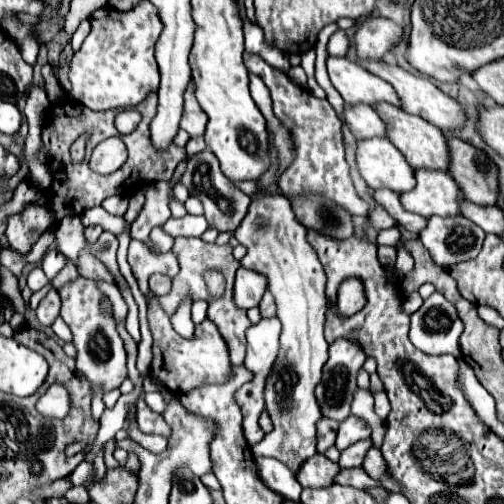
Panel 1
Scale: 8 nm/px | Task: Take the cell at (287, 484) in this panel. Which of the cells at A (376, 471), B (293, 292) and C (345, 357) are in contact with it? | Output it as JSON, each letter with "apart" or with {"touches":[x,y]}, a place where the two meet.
{"A":"apart","B":{"touches":[278,460]},"C":"apart"}

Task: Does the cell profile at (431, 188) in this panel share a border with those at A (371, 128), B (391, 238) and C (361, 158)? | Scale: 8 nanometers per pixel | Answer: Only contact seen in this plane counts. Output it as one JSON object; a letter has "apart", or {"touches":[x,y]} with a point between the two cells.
{"A":"apart","B":"apart","C":{"touches":[414,185]}}

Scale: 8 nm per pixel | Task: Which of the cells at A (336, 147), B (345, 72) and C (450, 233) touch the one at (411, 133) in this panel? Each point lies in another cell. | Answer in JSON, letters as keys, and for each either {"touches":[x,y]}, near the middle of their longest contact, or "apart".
{"A":"apart","B":{"touches":[387,102]},"C":"apart"}

